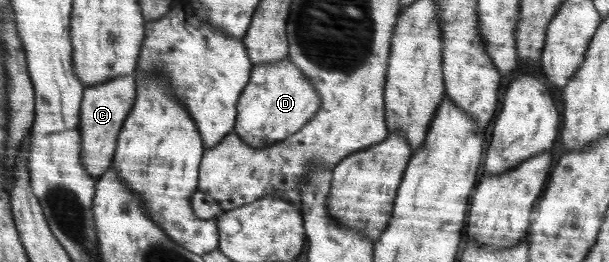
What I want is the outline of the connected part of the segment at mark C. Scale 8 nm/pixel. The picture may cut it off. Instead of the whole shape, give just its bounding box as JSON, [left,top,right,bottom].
[82,75,136,181]

